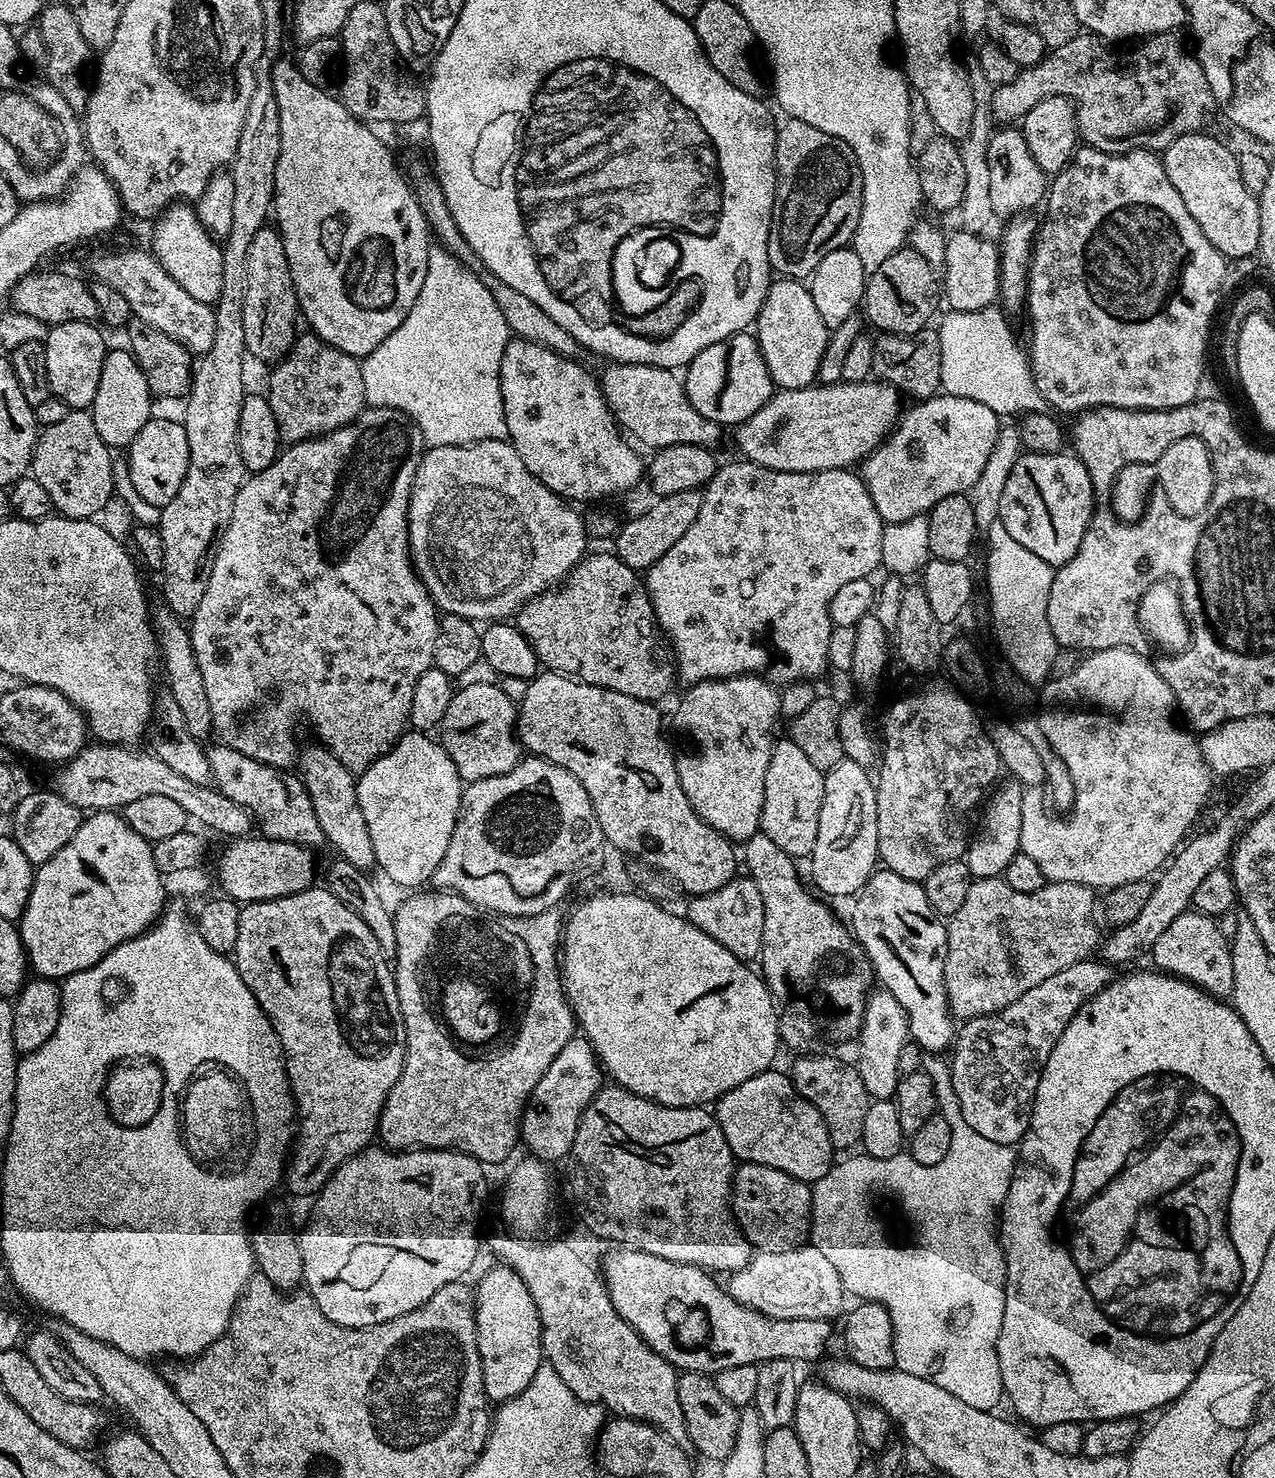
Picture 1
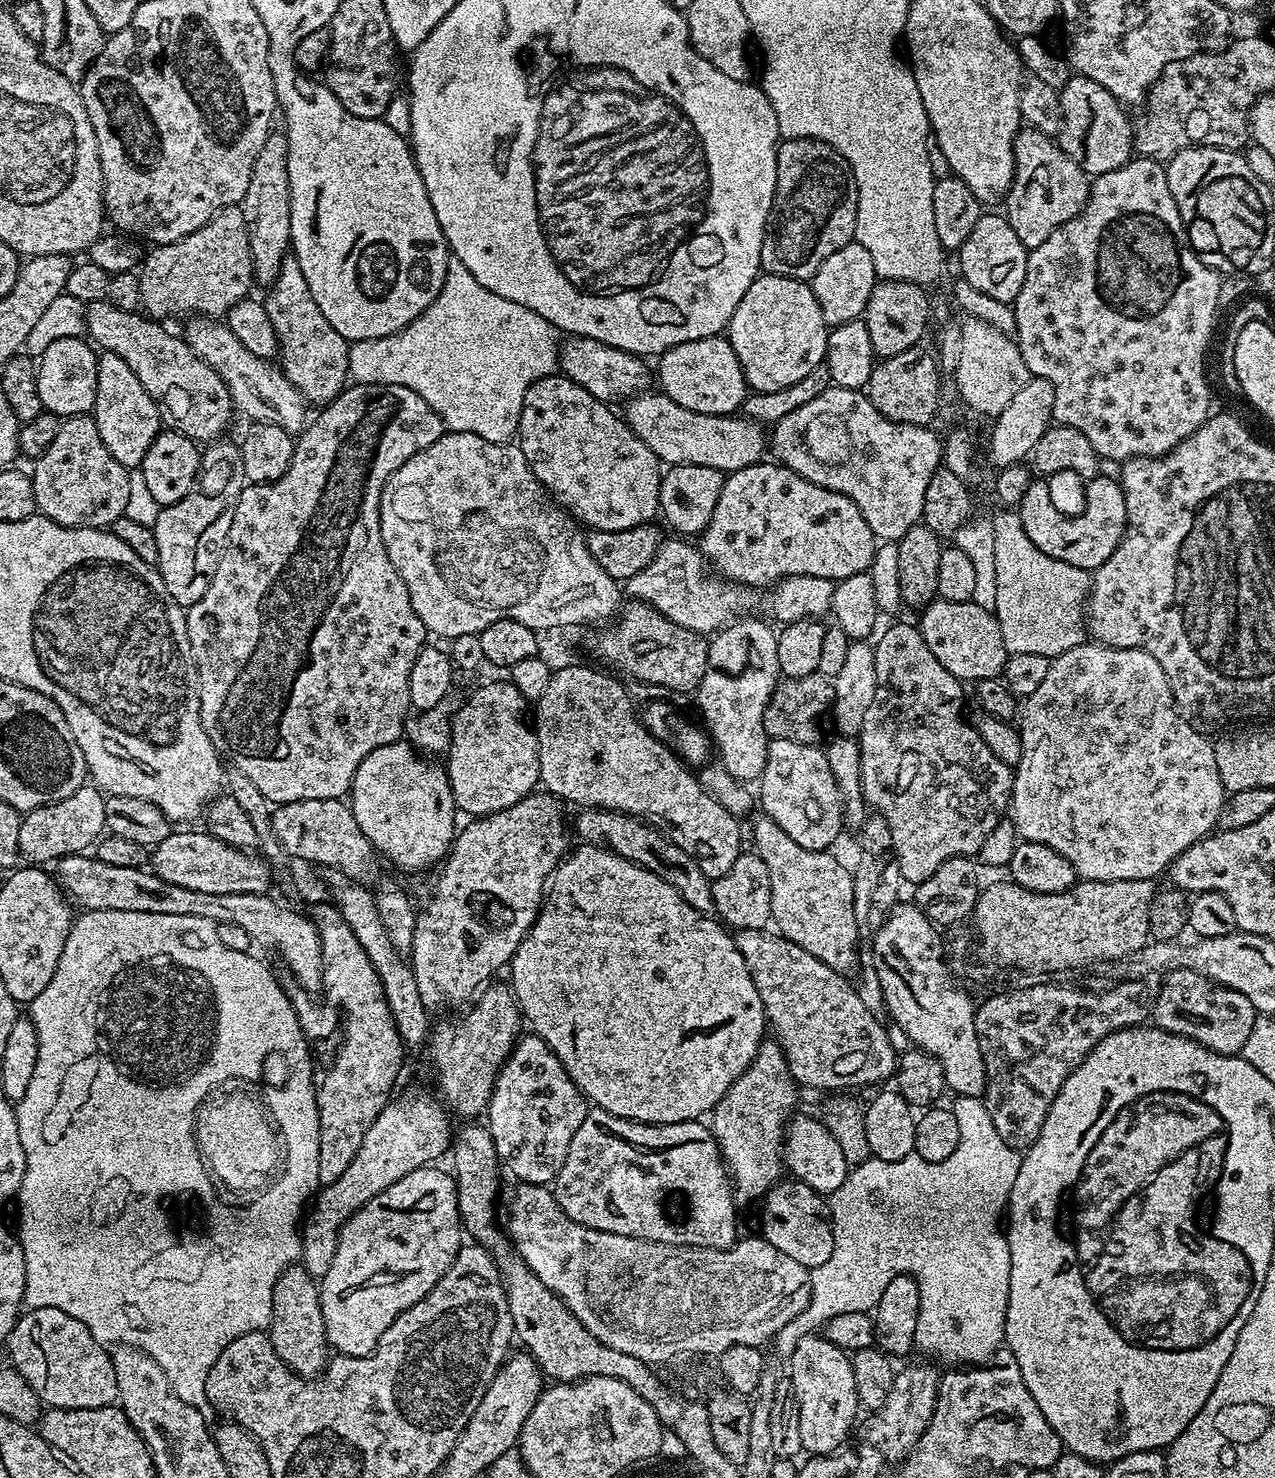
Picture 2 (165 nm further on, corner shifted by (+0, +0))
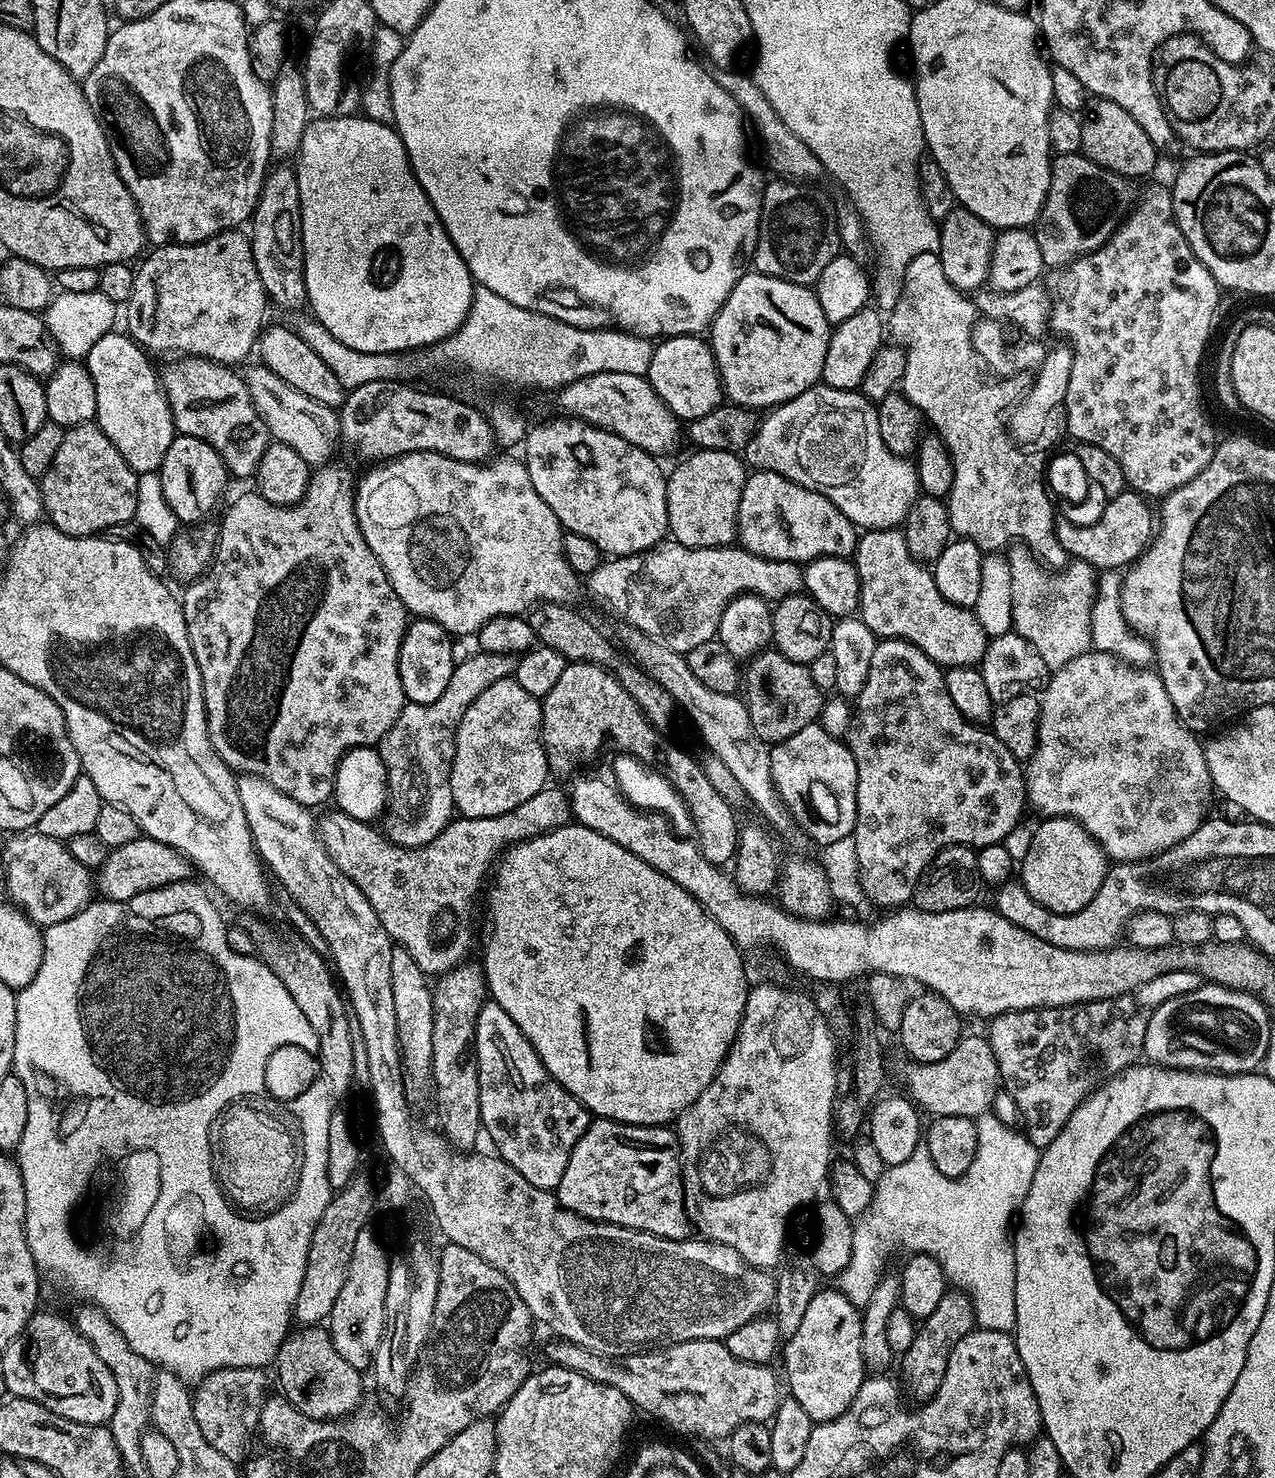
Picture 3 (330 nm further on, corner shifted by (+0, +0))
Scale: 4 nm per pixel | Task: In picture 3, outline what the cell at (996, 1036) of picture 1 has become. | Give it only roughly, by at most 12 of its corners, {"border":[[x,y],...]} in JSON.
{"border":[[1191,967],[1132,992],[991,1017],[1003,1091],[1042,1150],[1094,1084],[1141,1059],[1154,1010]]}

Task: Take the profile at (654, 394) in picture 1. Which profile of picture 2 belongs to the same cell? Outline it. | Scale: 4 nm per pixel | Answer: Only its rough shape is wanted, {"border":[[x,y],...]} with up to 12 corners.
{"border":[[568,336],[559,371],[594,398],[649,391],[647,363],[594,338]]}

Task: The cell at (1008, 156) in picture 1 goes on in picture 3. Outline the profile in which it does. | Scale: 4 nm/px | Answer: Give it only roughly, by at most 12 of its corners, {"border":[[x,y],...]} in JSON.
{"border":[[1083,154],[1052,162],[1034,225],[1045,269],[1099,250],[1137,203]]}

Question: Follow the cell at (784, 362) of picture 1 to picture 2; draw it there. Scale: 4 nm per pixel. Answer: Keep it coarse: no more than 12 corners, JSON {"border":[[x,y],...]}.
{"border":[[761,274],[726,329],[752,392],[824,364],[805,281]]}

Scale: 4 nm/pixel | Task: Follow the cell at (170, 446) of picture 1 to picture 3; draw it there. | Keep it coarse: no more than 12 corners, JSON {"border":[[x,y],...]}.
{"border":[[173,436],[158,469],[184,526],[216,508],[230,473],[202,438]]}

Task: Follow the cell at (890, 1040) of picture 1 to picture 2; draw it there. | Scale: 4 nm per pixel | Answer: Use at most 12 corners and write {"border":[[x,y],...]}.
{"border":[[769,816],[754,851],[775,929],[845,976],[858,962],[853,873]]}

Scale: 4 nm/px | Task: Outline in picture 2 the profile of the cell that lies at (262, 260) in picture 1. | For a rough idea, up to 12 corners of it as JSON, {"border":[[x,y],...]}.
{"border":[[269,132],[238,207],[252,274],[270,286],[290,254],[288,138]]}

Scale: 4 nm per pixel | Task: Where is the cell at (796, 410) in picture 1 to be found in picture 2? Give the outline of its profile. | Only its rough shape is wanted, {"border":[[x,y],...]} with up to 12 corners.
{"border":[[656,390],[623,419],[661,465],[737,472],[766,456],[740,414],[686,410]]}

